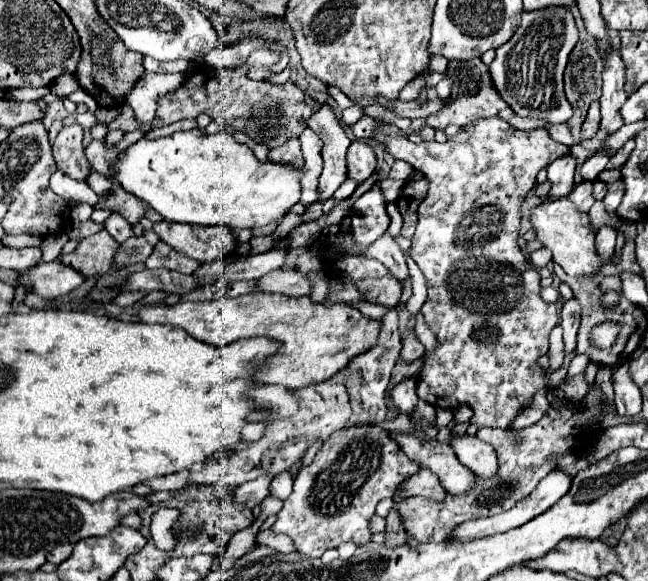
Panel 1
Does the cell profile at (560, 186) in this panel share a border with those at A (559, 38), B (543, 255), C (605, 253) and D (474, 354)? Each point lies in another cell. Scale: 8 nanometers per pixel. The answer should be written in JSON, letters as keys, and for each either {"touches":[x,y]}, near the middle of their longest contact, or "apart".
{"A":"apart","B":"apart","C":"apart","D":{"touches":[557,157]}}

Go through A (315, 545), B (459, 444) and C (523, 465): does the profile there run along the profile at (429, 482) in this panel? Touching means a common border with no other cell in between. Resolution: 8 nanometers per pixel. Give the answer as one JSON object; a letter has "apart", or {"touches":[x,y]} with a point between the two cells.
{"A":{"touches":[412,475]},"B":"apart","C":{"touches":[427,497]}}

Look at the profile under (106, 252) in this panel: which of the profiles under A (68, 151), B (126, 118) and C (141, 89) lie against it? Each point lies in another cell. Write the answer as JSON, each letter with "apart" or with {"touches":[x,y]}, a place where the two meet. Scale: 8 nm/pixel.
{"A":"apart","B":"apart","C":"apart"}

